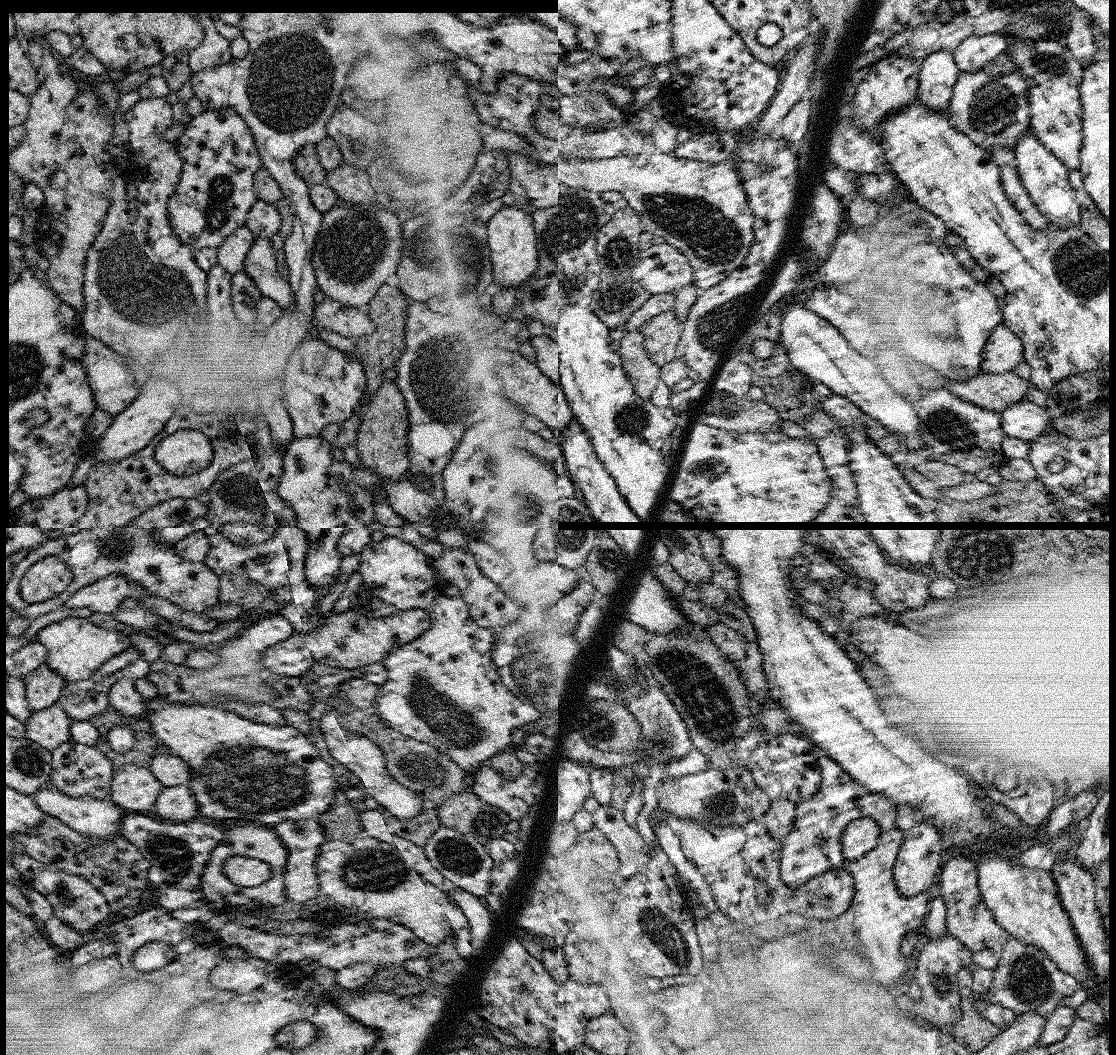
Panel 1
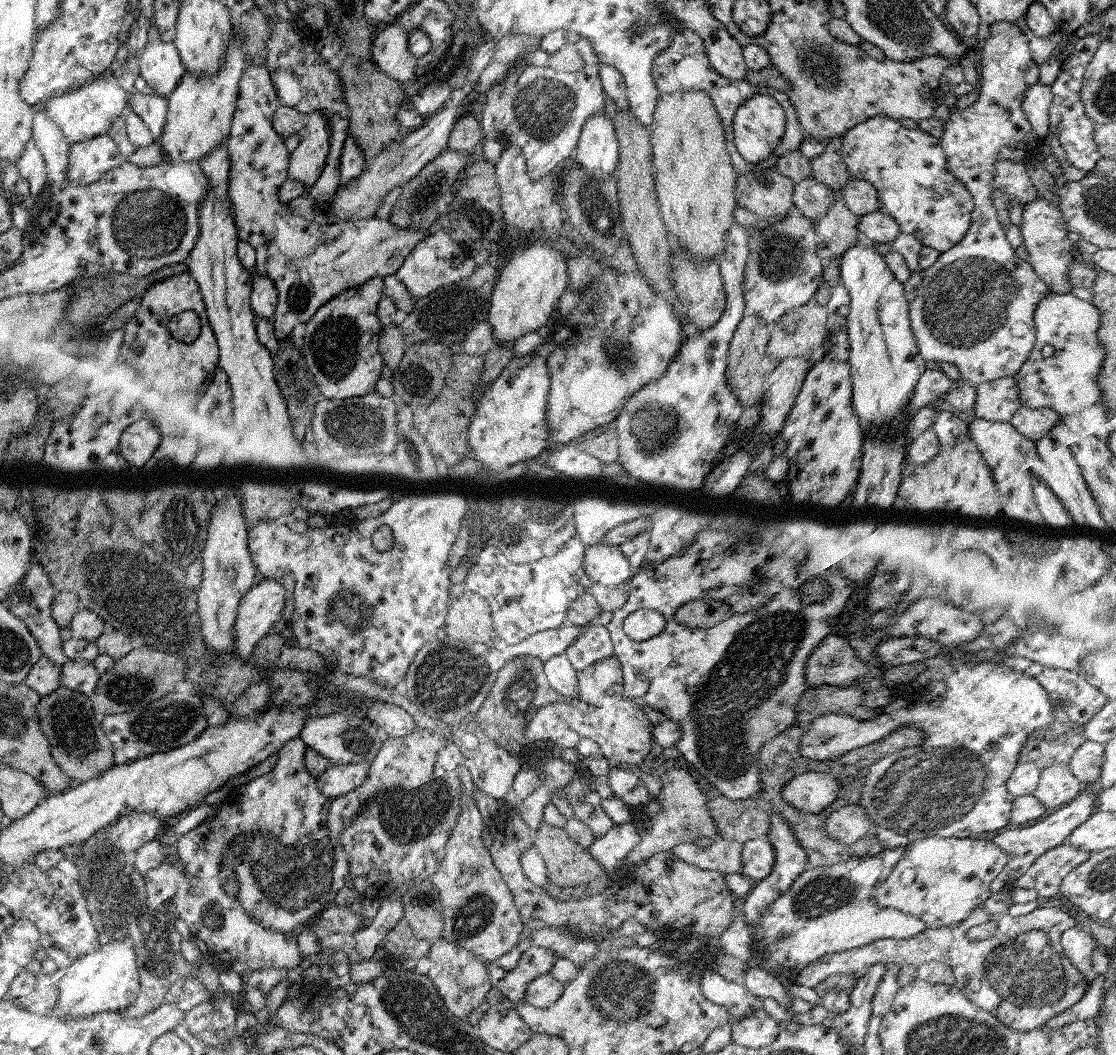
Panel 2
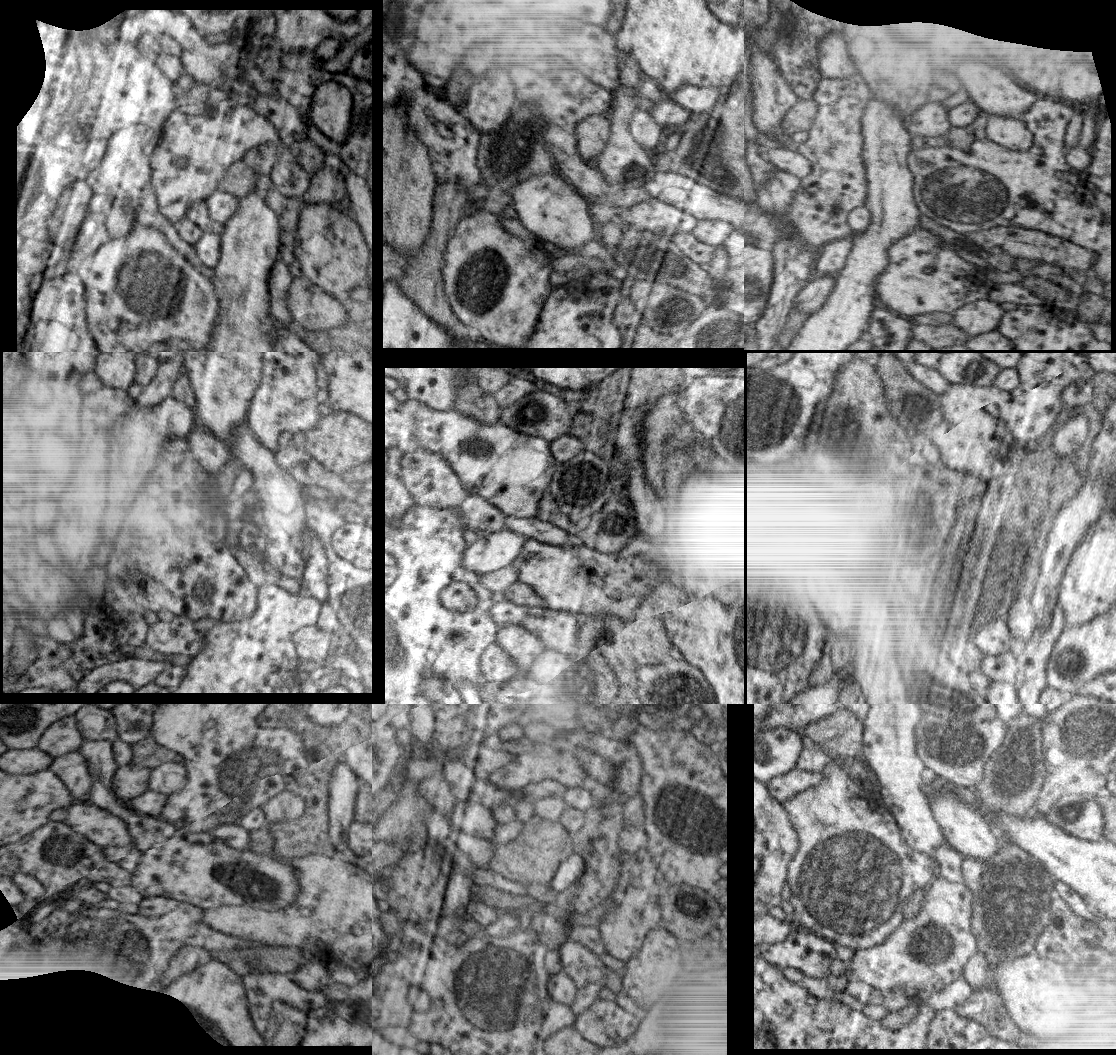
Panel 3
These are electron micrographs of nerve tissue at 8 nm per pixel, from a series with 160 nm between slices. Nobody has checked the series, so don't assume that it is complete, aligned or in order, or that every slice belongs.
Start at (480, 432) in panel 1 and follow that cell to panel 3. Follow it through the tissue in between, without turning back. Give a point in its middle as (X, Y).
(510, 470)

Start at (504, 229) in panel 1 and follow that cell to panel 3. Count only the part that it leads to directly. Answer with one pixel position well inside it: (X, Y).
(492, 98)

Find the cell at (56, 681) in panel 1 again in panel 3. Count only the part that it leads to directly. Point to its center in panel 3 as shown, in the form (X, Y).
(60, 739)

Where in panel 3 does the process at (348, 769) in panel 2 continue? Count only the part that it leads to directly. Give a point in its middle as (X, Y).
(781, 788)

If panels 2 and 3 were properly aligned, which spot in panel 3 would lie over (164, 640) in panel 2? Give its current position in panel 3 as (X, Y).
(926, 657)

